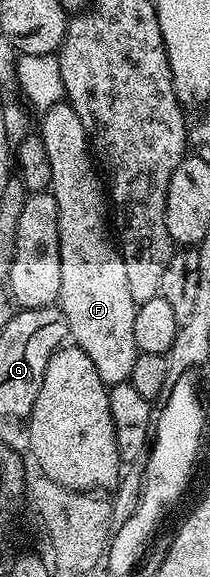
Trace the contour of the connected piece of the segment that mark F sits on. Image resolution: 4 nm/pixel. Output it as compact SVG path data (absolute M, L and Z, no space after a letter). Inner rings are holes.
M64 100L53 104L48 110L42 111L41 118L43 123L37 127L37 133L45 144L45 152L49 152L49 172L51 173L49 192L57 200L59 217L61 292L57 305L63 311L67 321L70 341L80 346L85 356L89 356L89 360L93 360L93 368L97 368L97 376L101 376L101 380L106 382L108 387L116 386L119 382L130 379L133 360L140 352L133 340L133 316L137 304L129 293L125 260L117 249L117 242L109 225L109 198L105 193L105 182L93 161L85 124L81 124L81 116L73 112L70 102Z

